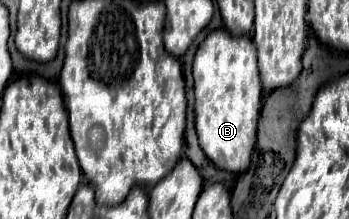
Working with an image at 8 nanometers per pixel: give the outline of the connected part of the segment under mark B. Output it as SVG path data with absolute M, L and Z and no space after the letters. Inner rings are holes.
M218 29L206 37L194 57L196 135L206 157L224 171L244 173L250 167L256 127L262 109L262 87L256 69L256 47L250 37L232 37Z

